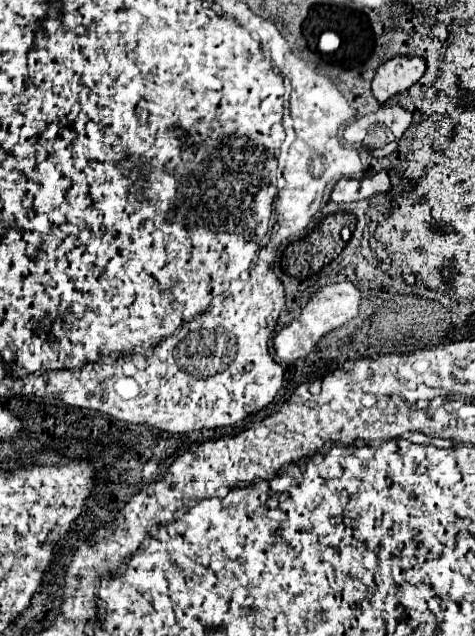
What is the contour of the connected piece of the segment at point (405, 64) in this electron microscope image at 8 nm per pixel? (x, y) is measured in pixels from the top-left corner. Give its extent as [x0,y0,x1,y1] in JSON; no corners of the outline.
[373,55,425,103]

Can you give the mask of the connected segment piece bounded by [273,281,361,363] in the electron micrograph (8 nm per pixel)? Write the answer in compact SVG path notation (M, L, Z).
M351 281L333 283L333 285L323 285L321 289L317 289L317 291L311 295L309 303L303 307L299 319L291 321L287 327L283 327L283 329L275 335L273 347L275 347L277 357L279 357L281 361L293 363L293 361L309 355L309 353L315 349L317 341L319 341L325 333L341 327L343 323L351 321L351 319L357 315L359 301L361 301L359 289L357 289Z

